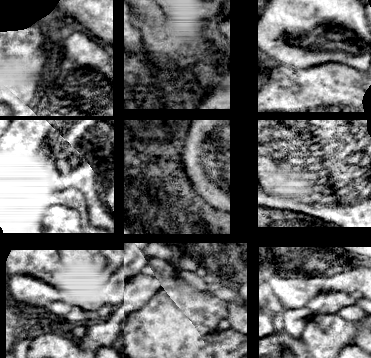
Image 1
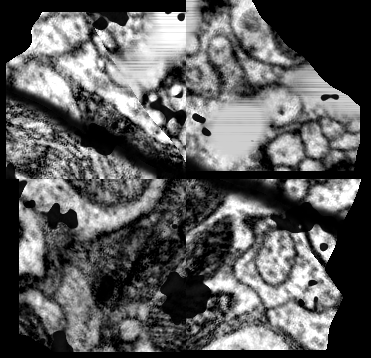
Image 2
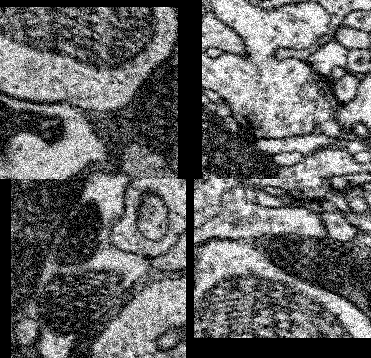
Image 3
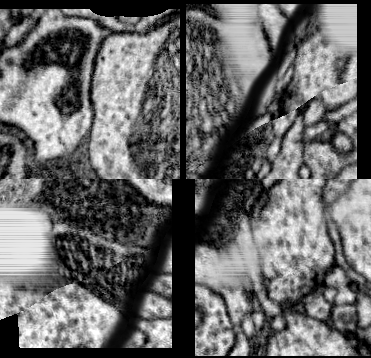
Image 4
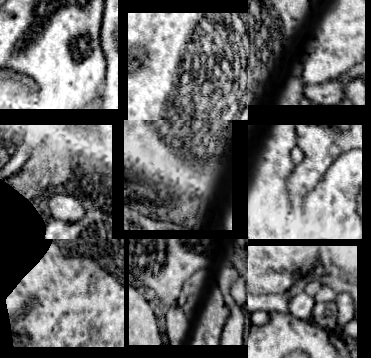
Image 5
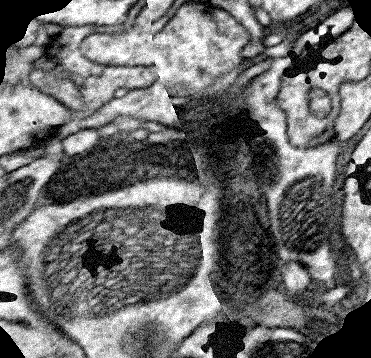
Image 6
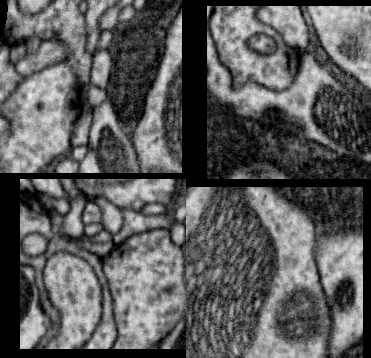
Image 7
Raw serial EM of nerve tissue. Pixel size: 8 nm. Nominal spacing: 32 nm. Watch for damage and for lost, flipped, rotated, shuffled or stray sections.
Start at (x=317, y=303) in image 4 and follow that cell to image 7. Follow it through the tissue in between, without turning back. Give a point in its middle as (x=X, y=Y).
(x=111, y=219)

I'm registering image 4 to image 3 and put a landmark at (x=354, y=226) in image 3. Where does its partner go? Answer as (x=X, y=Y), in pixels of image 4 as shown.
(x=284, y=136)

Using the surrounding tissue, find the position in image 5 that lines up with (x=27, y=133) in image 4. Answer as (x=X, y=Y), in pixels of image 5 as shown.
(x=37, y=75)

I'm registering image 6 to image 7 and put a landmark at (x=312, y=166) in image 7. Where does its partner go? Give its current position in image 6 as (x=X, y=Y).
(x=246, y=211)

